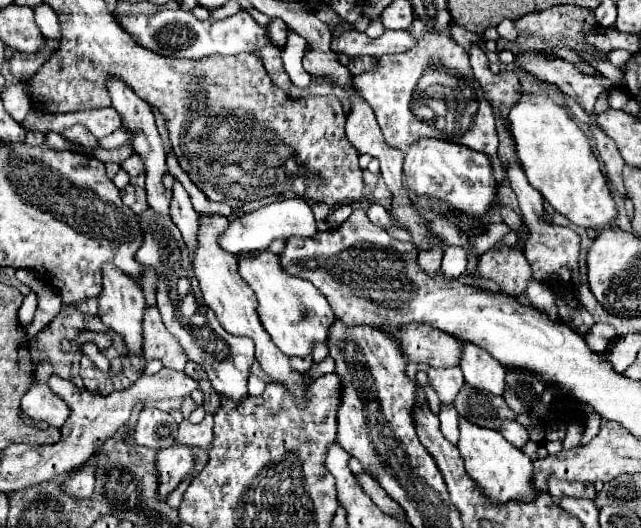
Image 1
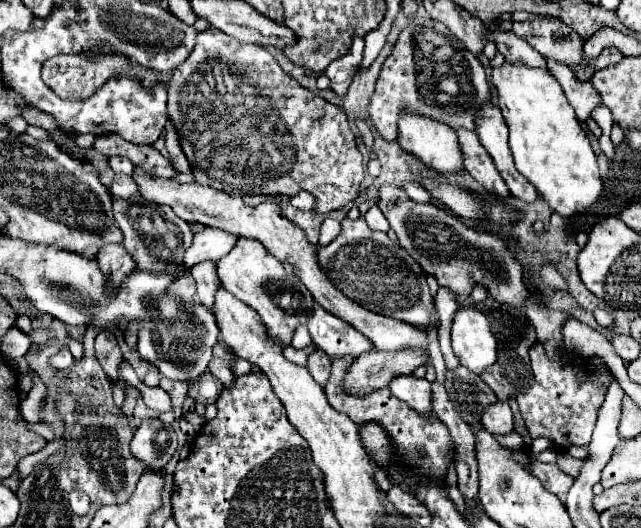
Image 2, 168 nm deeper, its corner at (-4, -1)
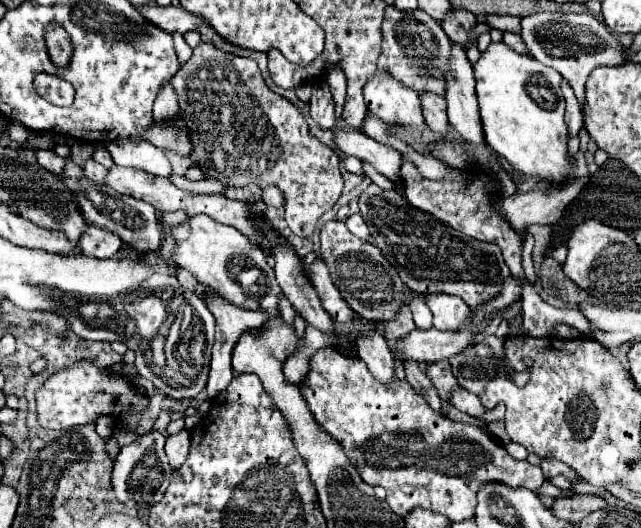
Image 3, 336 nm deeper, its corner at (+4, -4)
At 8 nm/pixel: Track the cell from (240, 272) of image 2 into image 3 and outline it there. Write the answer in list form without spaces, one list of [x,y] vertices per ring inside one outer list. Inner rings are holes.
[[[194,216],[194,218],[188,218],[182,226],[174,228],[174,236],[176,236],[178,248],[172,258],[176,260],[178,266],[190,270],[202,286],[212,286],[214,290],[218,290],[218,294],[222,294],[230,304],[238,308],[262,310],[270,318],[280,316],[278,302],[282,298],[282,288],[276,282],[274,270],[268,268],[266,254],[262,254],[262,250],[256,244],[252,244],[242,232],[226,224],[218,224],[216,220],[208,216]],[[248,268],[256,268],[262,274],[254,284],[250,284],[248,288],[242,288],[238,282],[238,274]]]

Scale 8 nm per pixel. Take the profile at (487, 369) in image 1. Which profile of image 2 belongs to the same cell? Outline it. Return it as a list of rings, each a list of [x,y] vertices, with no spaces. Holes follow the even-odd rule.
[[[458,307],[452,317],[452,347],[460,365],[464,365],[466,369],[474,373],[482,373],[484,369],[488,369],[494,363],[498,349],[498,339],[490,331],[488,317],[474,307]]]

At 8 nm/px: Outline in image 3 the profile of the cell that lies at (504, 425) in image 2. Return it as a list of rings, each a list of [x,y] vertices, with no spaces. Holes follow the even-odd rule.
[[[456,390],[452,394],[452,404],[460,410],[460,412],[466,412],[468,416],[474,416],[474,418],[482,418],[488,410],[484,408],[484,404],[480,402],[478,396],[470,394],[468,390]]]

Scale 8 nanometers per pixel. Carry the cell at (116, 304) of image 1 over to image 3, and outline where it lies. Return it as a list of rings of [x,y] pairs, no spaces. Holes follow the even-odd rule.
[[[90,224],[86,234],[82,234],[80,238],[80,250],[86,256],[114,258],[118,256],[120,248],[122,248],[122,240],[116,234],[110,234],[108,230],[102,230],[94,224]]]

